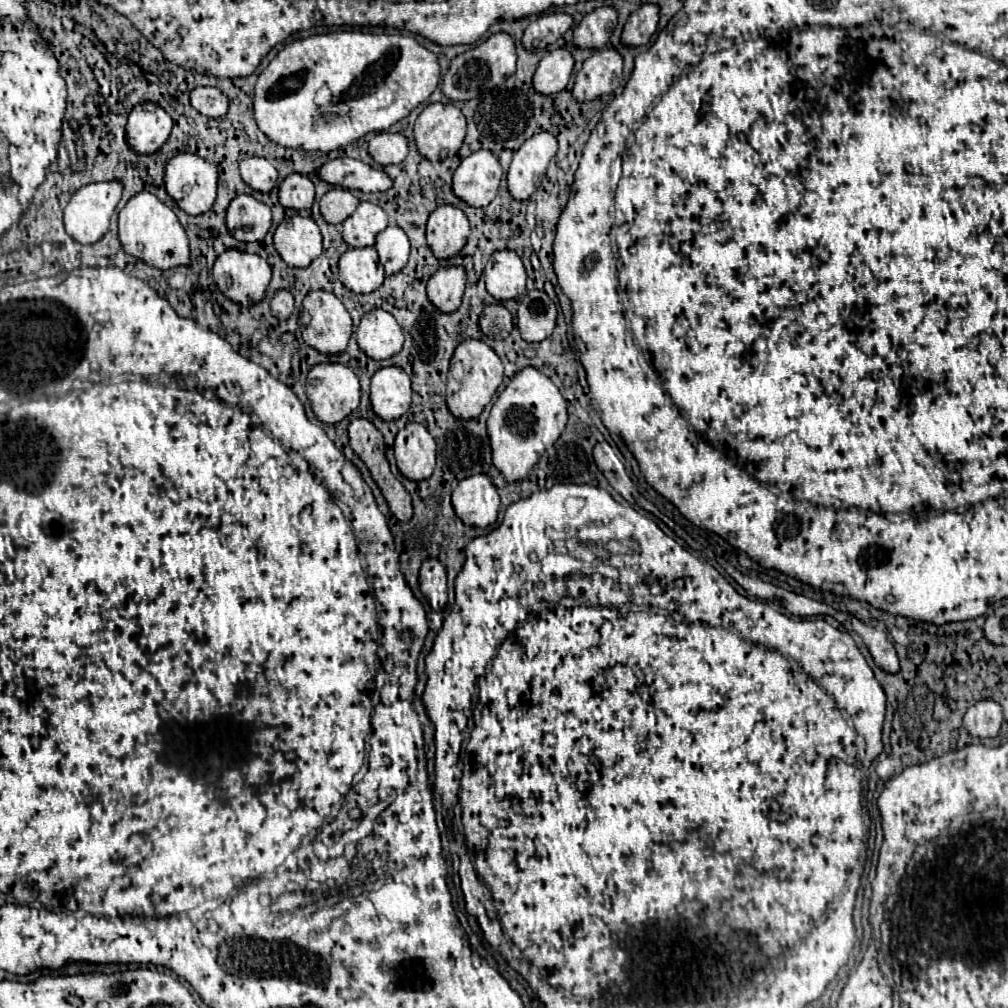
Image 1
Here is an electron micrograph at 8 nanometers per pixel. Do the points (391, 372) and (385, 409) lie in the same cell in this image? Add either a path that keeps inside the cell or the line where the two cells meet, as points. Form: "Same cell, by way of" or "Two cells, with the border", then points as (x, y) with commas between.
Same cell, by way of (393, 404)

